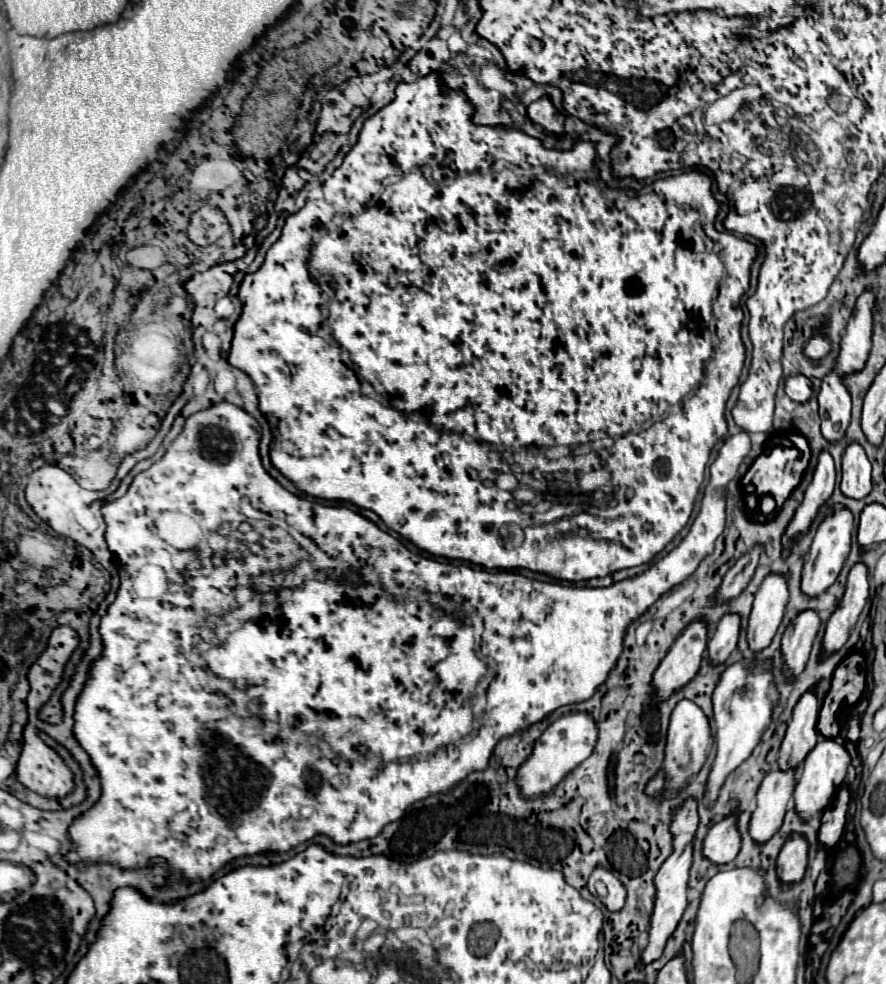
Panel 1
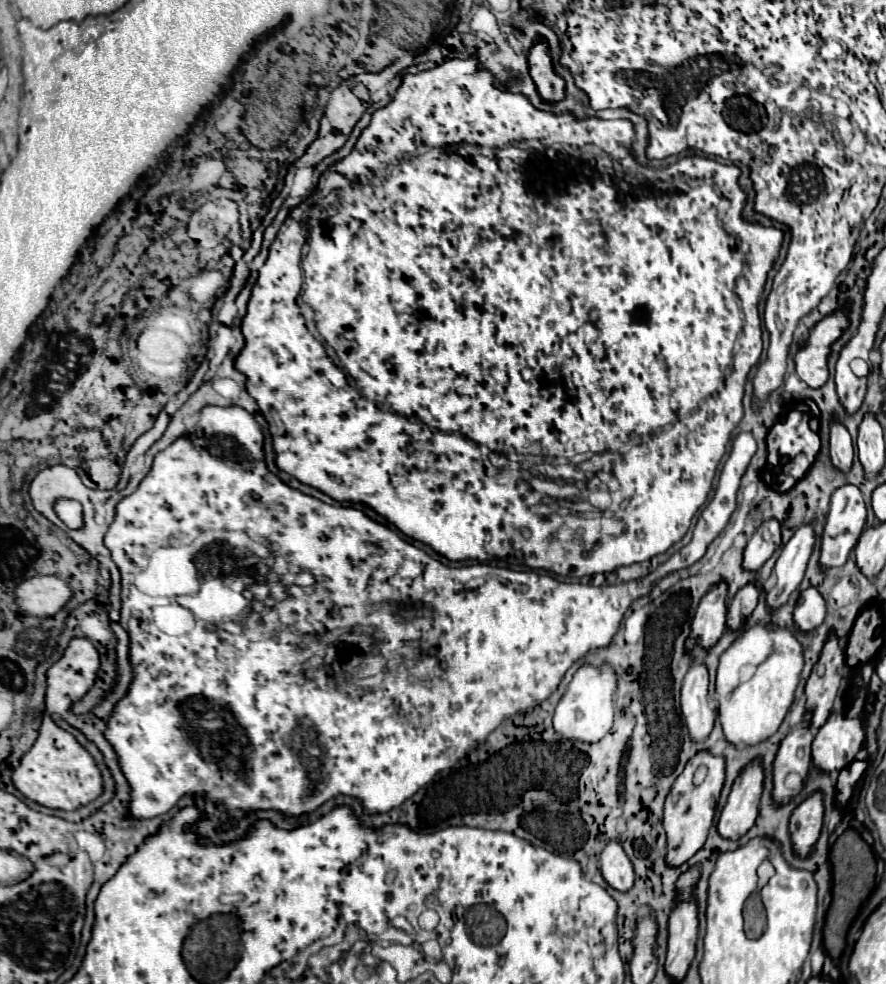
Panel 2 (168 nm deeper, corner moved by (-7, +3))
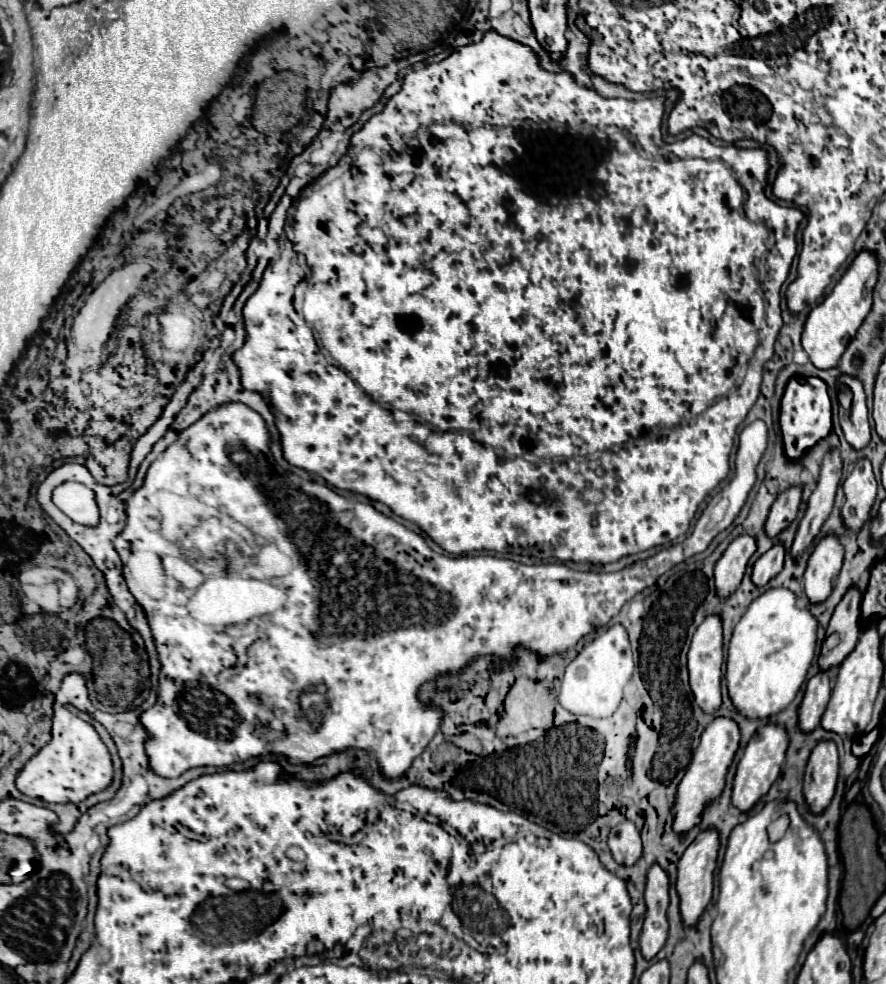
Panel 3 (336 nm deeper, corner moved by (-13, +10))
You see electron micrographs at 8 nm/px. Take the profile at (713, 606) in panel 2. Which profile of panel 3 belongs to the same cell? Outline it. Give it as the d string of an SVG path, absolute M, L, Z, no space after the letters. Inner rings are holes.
M742 534L738 536L722 554L722 558L716 562L714 568L714 578L716 578L716 596L728 598L738 586L744 576L746 564L750 556L756 550L756 542L752 536Z

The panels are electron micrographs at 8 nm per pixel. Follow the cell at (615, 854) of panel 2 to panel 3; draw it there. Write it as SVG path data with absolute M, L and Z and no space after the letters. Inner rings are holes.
M622 822L616 828L612 828L608 846L612 850L614 860L622 866L634 866L642 856L640 832L632 822Z

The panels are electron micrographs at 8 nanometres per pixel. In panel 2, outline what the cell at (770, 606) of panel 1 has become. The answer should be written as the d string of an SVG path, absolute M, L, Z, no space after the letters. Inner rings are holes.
M806 523L800 529L796 529L792 539L782 547L782 553L774 567L774 573L778 575L778 583L772 591L766 593L768 607L774 609L774 607L784 605L788 601L790 593L798 589L798 585L804 577L806 563L810 559L814 541L816 541L814 525Z

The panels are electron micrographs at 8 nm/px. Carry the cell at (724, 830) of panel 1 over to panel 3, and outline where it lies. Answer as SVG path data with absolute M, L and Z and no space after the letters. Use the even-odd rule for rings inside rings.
M764 726L756 732L756 736L748 742L746 752L738 764L736 770L736 778L734 778L734 790L732 790L732 804L740 810L740 812L748 812L752 810L770 790L770 786L774 784L774 780L780 774L780 768L784 764L784 748L788 748L788 738L784 728L780 726Z

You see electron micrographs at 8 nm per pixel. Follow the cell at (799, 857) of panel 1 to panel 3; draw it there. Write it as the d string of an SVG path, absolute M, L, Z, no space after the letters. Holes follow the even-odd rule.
M820 742L806 764L804 800L812 814L822 814L834 796L838 780L838 752L834 742Z

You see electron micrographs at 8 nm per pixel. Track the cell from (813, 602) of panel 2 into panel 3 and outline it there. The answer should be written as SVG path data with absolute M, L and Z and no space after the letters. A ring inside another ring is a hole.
M826 536L814 548L804 574L806 596L810 604L822 604L832 592L832 580L840 572L844 548L836 536Z

